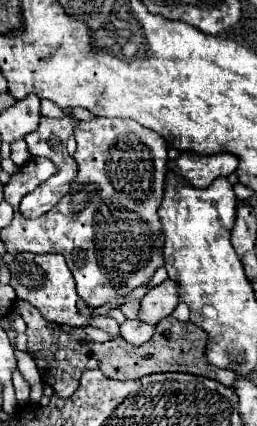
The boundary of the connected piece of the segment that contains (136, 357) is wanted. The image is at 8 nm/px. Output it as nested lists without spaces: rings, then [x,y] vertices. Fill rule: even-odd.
[[[18,301],[18,311],[28,325],[28,355],[36,361],[42,379],[52,385],[54,393],[60,397],[70,397],[78,389],[78,381],[84,371],[100,369],[110,379],[140,379],[152,373],[166,373],[166,371],[180,371],[190,375],[208,377],[220,381],[222,385],[232,385],[236,379],[234,371],[216,369],[206,363],[204,357],[208,336],[206,332],[193,323],[180,322],[174,317],[166,317],[156,325],[152,339],[140,347],[126,343],[122,337],[114,337],[106,343],[94,343],[82,329],[72,329],[70,333],[62,331],[60,325],[46,321],[32,305]]]

